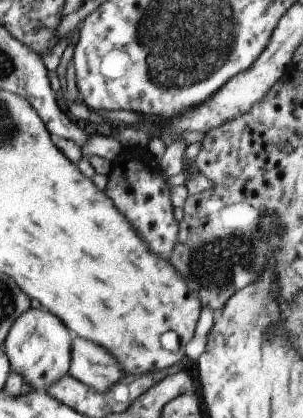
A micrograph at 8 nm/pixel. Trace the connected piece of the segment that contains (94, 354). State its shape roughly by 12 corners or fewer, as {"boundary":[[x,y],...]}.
{"boundary":[[76,336],[68,373],[98,393],[125,376],[103,347]]}

